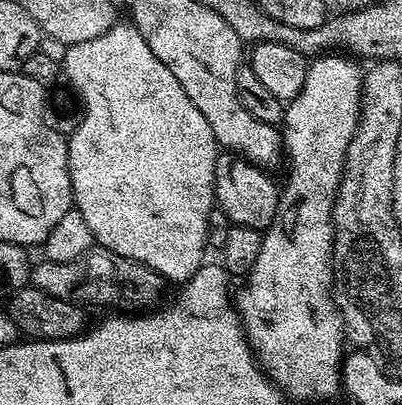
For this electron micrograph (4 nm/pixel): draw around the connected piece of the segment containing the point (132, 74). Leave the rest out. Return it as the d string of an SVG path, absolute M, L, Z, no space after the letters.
M117 21L111 30L102 32L102 36L98 36L96 40L82 40L82 44L68 47L62 65L68 76L71 89L75 91L82 103L82 113L79 115L76 129L67 139L72 201L75 209L80 210L82 217L86 219L95 245L114 252L118 256L126 256L130 260L140 262L143 266L148 266L154 272L161 274L169 283L183 284L187 282L189 278L196 275L201 266L205 265L204 250L206 251L208 246L208 217L216 201L218 147L214 132L210 132L210 124L206 124L206 116L202 116L202 112L198 112L198 108L194 108L190 96L186 96L186 92L182 92L182 86L178 84L178 80L174 80L174 72L170 72L170 68L166 68L166 64L162 64L162 60L158 60L158 56L154 56L154 52L147 50L146 40L142 40L136 27L127 21Z

